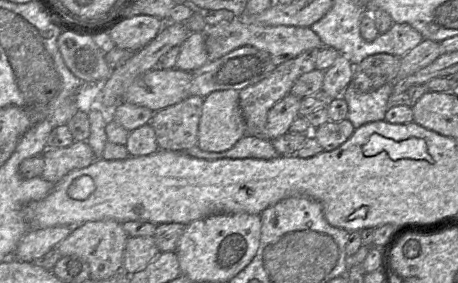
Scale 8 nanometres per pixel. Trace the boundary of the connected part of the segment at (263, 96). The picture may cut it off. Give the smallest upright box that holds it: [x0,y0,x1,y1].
[239,48,320,137]

